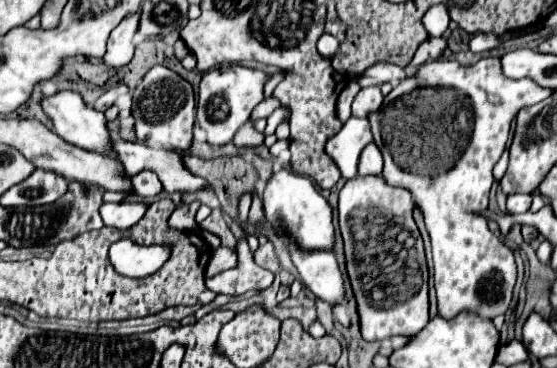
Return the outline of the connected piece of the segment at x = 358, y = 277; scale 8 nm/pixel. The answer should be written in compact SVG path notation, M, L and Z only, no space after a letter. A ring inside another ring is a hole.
M355 176L339 192L339 226L345 242L347 274L357 298L365 340L415 336L429 322L427 262L413 210L411 192L387 184L381 176Z

